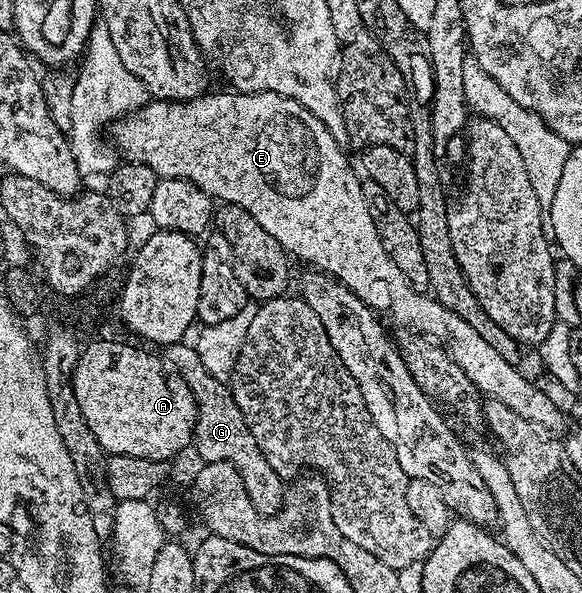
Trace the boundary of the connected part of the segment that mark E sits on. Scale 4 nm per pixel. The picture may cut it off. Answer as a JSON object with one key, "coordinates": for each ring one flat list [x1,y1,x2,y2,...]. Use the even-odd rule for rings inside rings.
{"coordinates":[[210,90,201,96,197,96,195,100,151,99,137,112,131,112,129,116,124,116,121,120,115,120,112,125,112,133,114,132,114,140,118,143,119,149,117,148,117,151,120,156,120,151,122,151,121,159,132,163,143,163,144,166,151,167,159,178,180,178,181,180,192,182,197,188,204,190,204,194,208,194,215,201,223,204,235,204,244,210,248,210,248,214,252,214,252,218,256,218,256,222,260,222,260,226,264,226,264,230,268,230,268,234,272,234,272,238,276,238,276,242,280,242,282,249,293,257,295,261,297,261,296,259,303,260,306,266,313,266,317,271,324,272,327,276,333,276,338,283,343,284,348,290,352,290,352,294,356,294,356,298,360,298,360,302,364,302,364,306,368,306,375,314,381,314,387,321,390,319,392,323,399,324,402,328,410,328,406,330,411,333,425,336,445,345,446,353,464,370,464,374,477,386,479,393,483,397,496,402,504,402,504,406,508,406,508,410,520,414,520,418,528,418,528,422,536,422,545,428,558,430,558,427,562,424,562,412,554,405,553,398,544,389,537,388,530,380,525,380,517,372,519,369,515,365,506,362,499,354,496,354,495,350,492,350,492,347,488,346,488,343,484,342,484,339,476,334,476,330,472,330,472,326,468,326,468,322,464,322,464,318,452,314,452,310,448,310,439,300,434,299,433,295,417,292,408,282,408,278,404,278,404,274,400,274,400,269,392,262,388,250,384,250,384,242,380,242,380,234,376,234,376,222,372,222,372,214,368,214,368,202,364,202,364,190,362,189,362,180,359,173,357,171,354,173,350,169,350,160,342,153,344,151,343,145,338,144,336,138,332,138,332,134,326,129,324,122,320,122,320,118,316,118,316,114,309,112,300,102,275,92,225,91,213,92,213,90]]}

